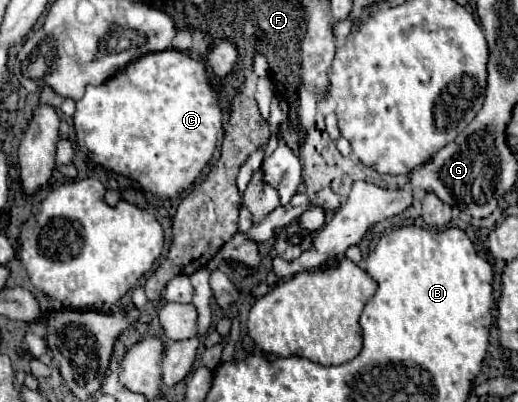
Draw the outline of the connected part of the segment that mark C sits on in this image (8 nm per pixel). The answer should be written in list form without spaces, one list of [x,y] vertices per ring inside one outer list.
[[[228,41],[216,43],[204,59],[194,59],[176,49],[166,49],[132,61],[124,71],[98,87],[88,85],[84,97],[76,101],[76,113],[72,117],[76,145],[86,149],[88,157],[104,169],[136,179],[142,189],[152,191],[158,197],[176,197],[180,191],[192,185],[206,167],[214,155],[218,131],[222,129],[222,111],[214,89],[208,85],[206,67],[210,67],[214,75],[226,77],[232,71],[236,57],[236,45]]]

